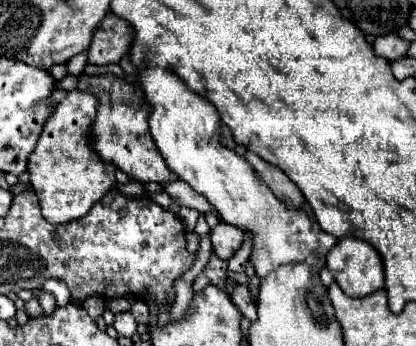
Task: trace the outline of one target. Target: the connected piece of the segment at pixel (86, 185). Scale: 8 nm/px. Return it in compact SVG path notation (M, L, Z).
M72 90L68 92L68 98L64 102L60 102L56 106L56 114L52 114L52 122L48 122L48 126L44 126L38 144L34 148L34 152L28 158L28 172L30 172L30 182L40 198L40 208L42 208L42 216L52 222L52 224L64 224L76 218L82 218L84 214L88 214L88 210L100 202L110 190L116 188L116 166L110 162L104 162L94 148L90 146L90 128L96 120L98 114L98 106L100 100L90 94L90 92L80 92L80 90Z

